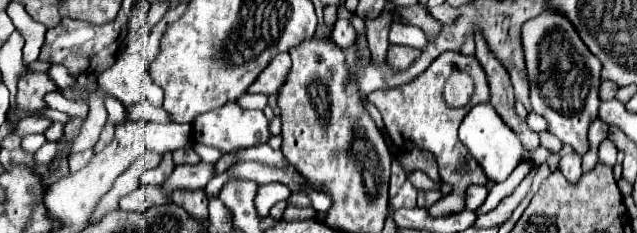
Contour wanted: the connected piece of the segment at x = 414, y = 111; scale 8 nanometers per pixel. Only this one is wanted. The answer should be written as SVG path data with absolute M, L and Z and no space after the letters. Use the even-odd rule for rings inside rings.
M446 51L440 57L436 57L432 61L432 65L422 75L418 75L414 81L410 81L410 85L400 85L400 87L392 87L392 89L378 89L366 97L380 111L384 127L386 127L390 139L394 141L394 145L402 151L408 151L412 147L430 151L438 161L442 181L450 183L454 187L452 195L440 199L438 205L430 207L430 217L444 217L450 213L464 211L466 189L470 185L486 185L488 183L482 167L474 161L474 157L470 157L470 151L458 139L458 127L462 123L462 117L468 113L468 107L456 111L456 109L450 109L442 99L444 81L448 79L448 75L454 67L464 69L464 71L472 71L476 93L474 93L472 103L468 107L474 107L480 103L490 103L490 87L486 85L486 73L484 73L482 65L478 63L478 59L474 55L464 57L458 51L456 53Z

